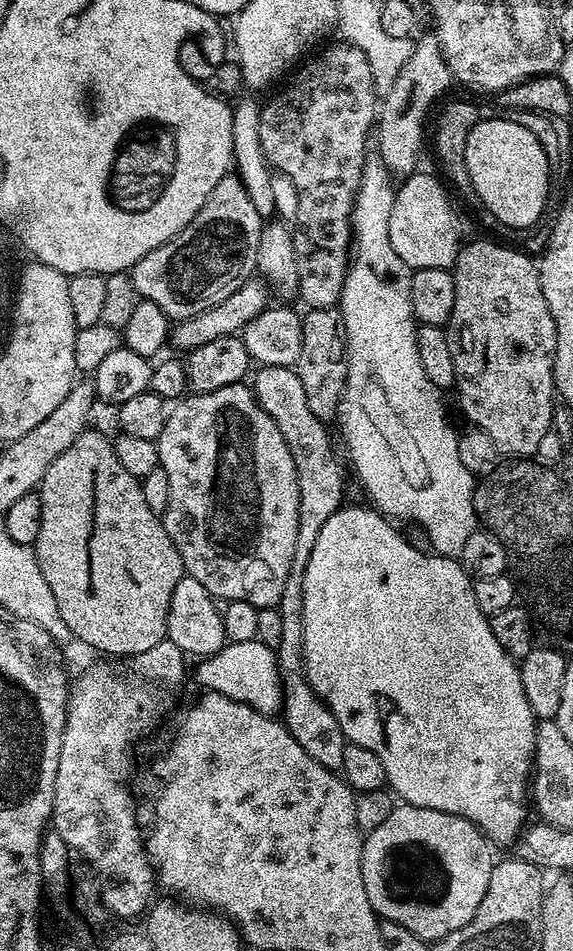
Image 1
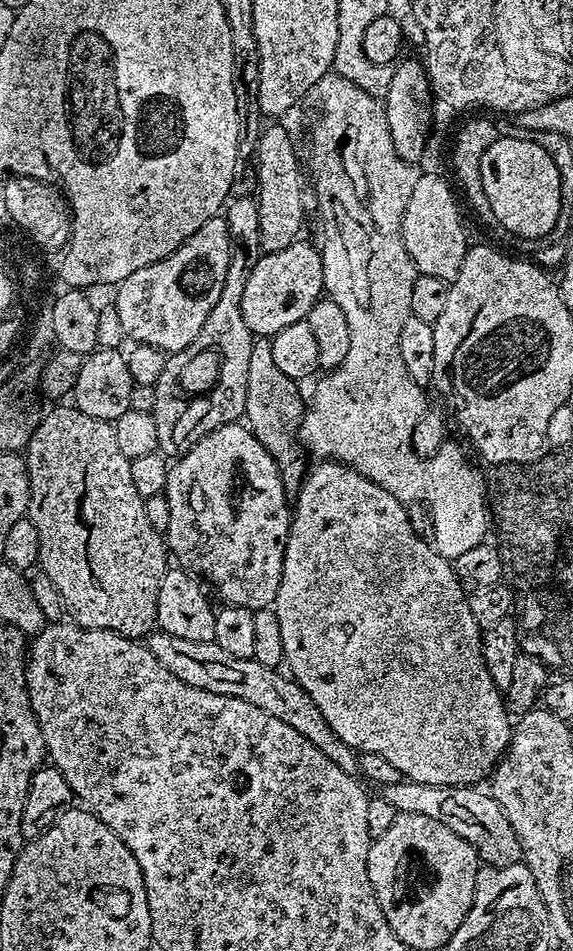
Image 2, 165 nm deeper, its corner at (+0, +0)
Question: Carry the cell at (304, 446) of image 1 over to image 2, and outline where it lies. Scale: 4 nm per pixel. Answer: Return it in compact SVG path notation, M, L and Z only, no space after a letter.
M253 339L250 346L250 363L246 369L246 394L242 401L242 416L246 426L262 442L264 449L280 465L280 477L284 493L294 498L304 483L306 468L300 464L292 464L299 458L300 444L296 441L295 432L299 433L306 415L306 400L300 397L301 385L297 381L286 378L282 369L274 366L274 350L271 339Z

